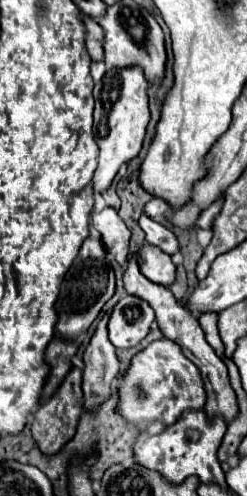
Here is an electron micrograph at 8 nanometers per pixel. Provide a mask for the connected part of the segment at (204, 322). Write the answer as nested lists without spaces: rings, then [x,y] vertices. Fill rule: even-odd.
[[[204,313],[198,318],[198,322],[205,333],[207,342],[214,348],[216,354],[222,358],[224,356],[224,345],[219,335],[217,326],[218,313]]]

